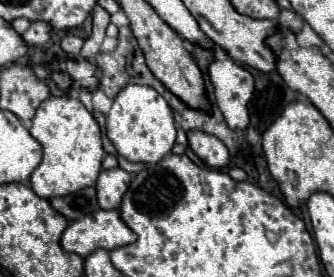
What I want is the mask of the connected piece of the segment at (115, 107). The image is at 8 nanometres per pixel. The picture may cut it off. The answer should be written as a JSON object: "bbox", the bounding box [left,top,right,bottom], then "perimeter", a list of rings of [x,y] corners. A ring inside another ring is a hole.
{"bbox":[106,84,176,164],"perimeter":[[[128,84],[118,92],[108,112],[106,136],[114,144],[116,152],[124,156],[126,160],[154,164],[156,160],[162,160],[166,154],[170,154],[174,140],[176,140],[172,108],[154,88],[140,86],[140,84]]]}

